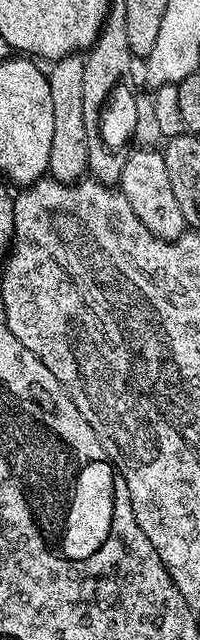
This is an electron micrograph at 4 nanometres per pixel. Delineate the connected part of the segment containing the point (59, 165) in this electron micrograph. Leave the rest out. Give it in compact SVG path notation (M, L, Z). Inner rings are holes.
M61 57L49 66L48 76L52 91L52 155L49 176L55 181L73 183L87 176L88 139L84 136L84 63L82 57Z

